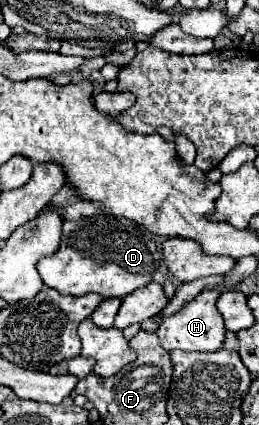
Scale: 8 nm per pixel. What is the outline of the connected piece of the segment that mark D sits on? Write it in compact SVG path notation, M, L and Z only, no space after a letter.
M96 214L62 224L60 248L36 264L42 282L60 294L84 296L96 292L104 298L124 298L136 288L146 286L162 266L162 254L150 234L124 218Z

